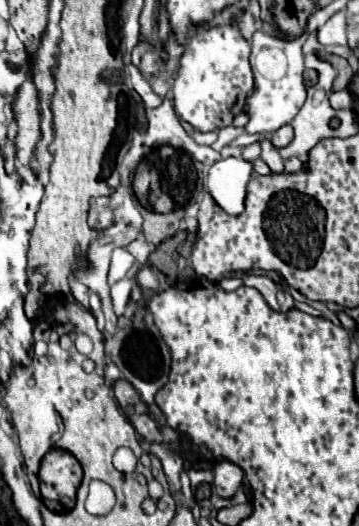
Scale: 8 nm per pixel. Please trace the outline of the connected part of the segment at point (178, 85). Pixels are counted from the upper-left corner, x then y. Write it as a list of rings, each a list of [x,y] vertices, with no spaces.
[[[231,22],[195,32],[179,58],[171,86],[173,110],[179,120],[187,122],[195,132],[215,132],[231,126],[233,118],[245,110],[247,98],[255,90],[249,52],[249,40],[245,40]]]

